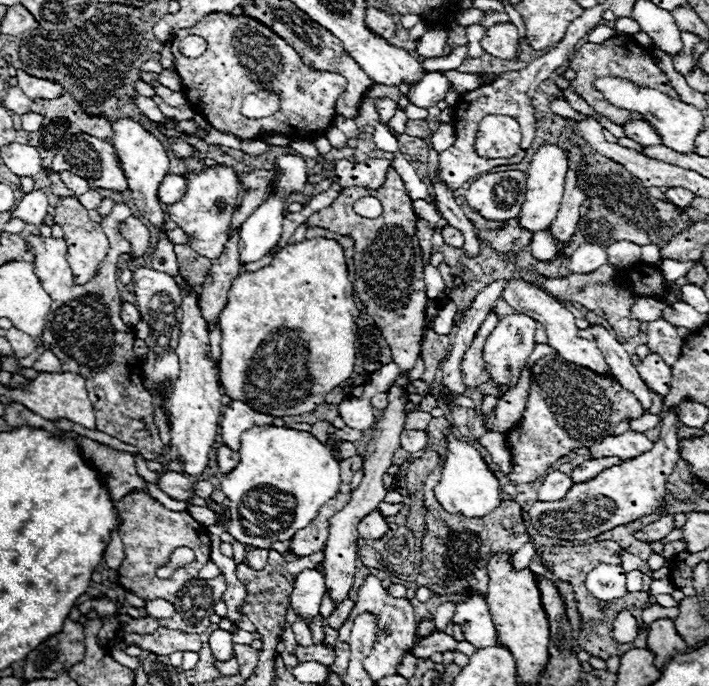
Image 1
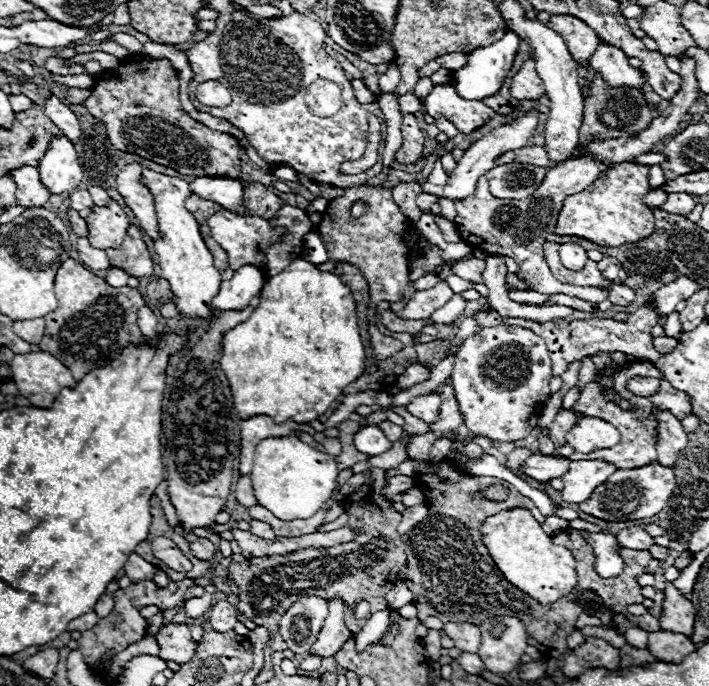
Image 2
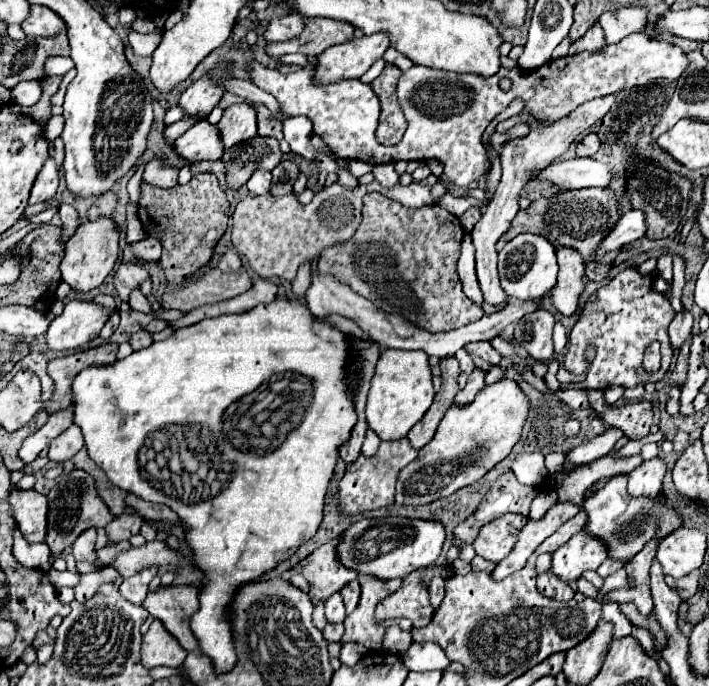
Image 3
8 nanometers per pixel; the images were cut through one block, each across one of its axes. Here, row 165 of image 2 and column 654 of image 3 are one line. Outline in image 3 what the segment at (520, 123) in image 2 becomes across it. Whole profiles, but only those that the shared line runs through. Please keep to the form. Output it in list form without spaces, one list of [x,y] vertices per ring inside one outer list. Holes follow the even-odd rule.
[[[656,456],[628,474],[628,492],[634,498],[654,498],[662,490],[664,474],[666,464],[660,456]]]

